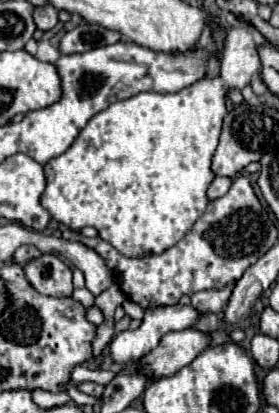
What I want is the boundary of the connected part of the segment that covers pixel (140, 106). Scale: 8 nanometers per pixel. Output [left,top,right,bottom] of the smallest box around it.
[42,16,260,256]

